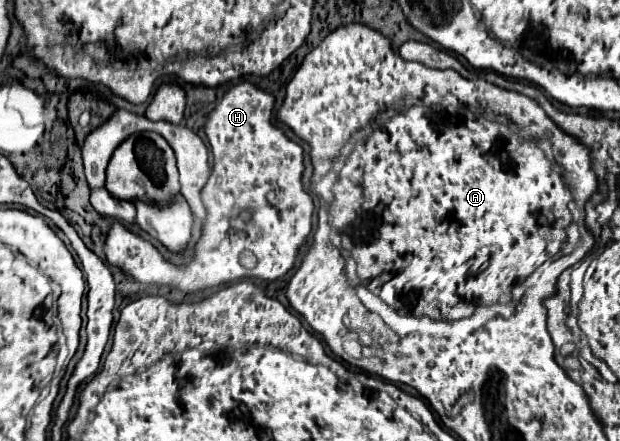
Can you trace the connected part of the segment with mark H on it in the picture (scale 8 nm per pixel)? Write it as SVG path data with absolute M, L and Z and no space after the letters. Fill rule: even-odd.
M240 79L222 95L216 107L206 115L204 133L210 141L212 155L214 155L212 175L201 191L202 203L208 215L202 225L200 239L194 245L186 263L176 265L168 261L150 241L132 233L122 223L112 223L112 227L106 233L106 241L104 241L106 261L138 283L170 285L182 291L184 295L228 285L246 277L256 277L263 281L283 278L294 267L298 249L306 243L306 237L311 232L314 203L312 197L302 189L304 149L292 139L288 139L284 131L274 123L272 117L274 103L276 99L270 91L256 87L250 79ZM242 209L252 211L250 223L244 223L240 219Z

